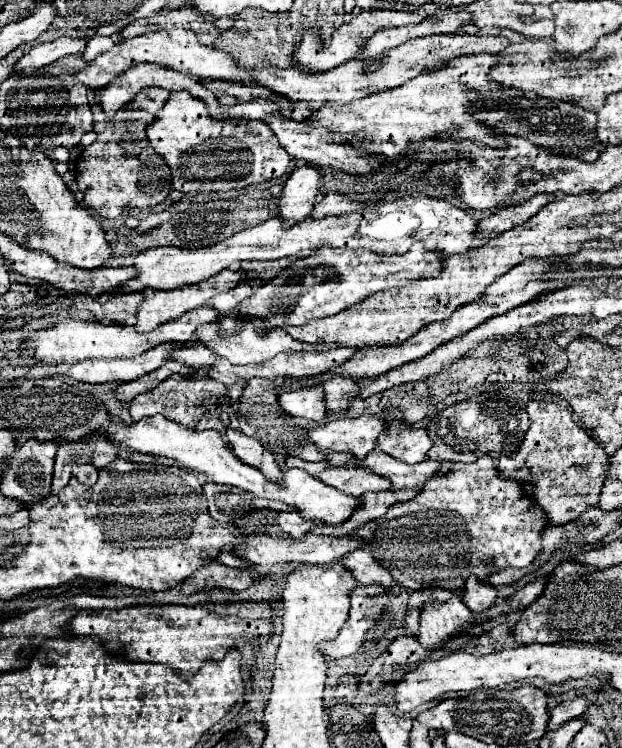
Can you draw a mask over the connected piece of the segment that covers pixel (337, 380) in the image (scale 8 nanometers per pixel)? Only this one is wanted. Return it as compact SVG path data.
M331 376L323 382L325 404L329 412L345 412L351 406L351 398L357 392L357 382L345 376Z

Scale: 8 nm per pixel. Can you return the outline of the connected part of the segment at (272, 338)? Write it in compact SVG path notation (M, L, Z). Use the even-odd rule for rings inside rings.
M217 320L217 322L209 322L209 324L201 324L195 334L197 334L197 338L199 338L201 344L205 344L211 352L215 352L215 354L231 360L231 364L263 362L263 360L269 360L269 358L277 356L277 354L283 352L283 350L297 350L297 352L299 352L299 350L305 350L305 352L315 350L313 344L301 344L301 342L293 340L293 338L291 338L287 332L283 332L281 328L273 328L271 332L259 334L259 332L255 332L255 328L253 328L253 324L251 324L249 320L241 320L239 332L233 332L233 334L223 334L223 332L219 330L219 320Z

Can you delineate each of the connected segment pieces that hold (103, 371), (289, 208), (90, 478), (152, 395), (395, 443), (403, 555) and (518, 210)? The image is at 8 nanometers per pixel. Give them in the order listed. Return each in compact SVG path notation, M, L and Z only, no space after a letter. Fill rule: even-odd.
M159 344L157 348L151 348L127 360L81 360L69 366L67 376L79 382L91 382L91 384L131 382L163 366L163 362L169 356L169 350L171 350L169 344Z
M303 164L295 168L285 182L281 196L279 216L285 220L285 226L303 222L315 204L315 198L321 196L321 172L313 164Z
M77 462L73 464L73 476L77 480L81 480L83 484L87 484L87 486L95 484L97 474L99 474L99 470L93 464L77 464Z
M173 374L169 376L167 380L163 380L159 386L155 386L153 390L145 392L145 394L139 394L135 396L135 400L129 404L129 412L131 412L131 420L139 420L143 416L155 416L155 414L161 414L165 416L167 420L173 420L173 422L179 422L187 428L193 428L197 424L197 420L211 408L215 408L217 400L221 396L229 396L231 398L231 404L235 406L239 402L239 396L245 388L245 382L235 382L233 386L223 386L215 380L211 380L209 376L205 374L193 374L193 378L185 378L185 376L179 376L179 374Z
M393 406L385 408L383 422L387 424L387 430L379 436L379 450L407 464L425 460L425 454L431 448L431 438L425 428L409 426L403 420L401 410Z
M481 456L473 464L455 462L453 470L445 476L433 476L427 480L423 492L419 492L409 502L393 504L387 514L379 520L371 520L365 526L351 532L351 536L359 536L361 540L369 542L373 558L395 576L395 582L407 590L421 590L421 588L445 588L445 590L461 590L465 580L475 574L479 580L485 580L487 570L485 566L493 560L495 570L499 568L525 568L533 562L541 548L541 530L547 526L547 518L543 510L527 496L523 496L519 482L501 480L491 456Z
M535 194L533 198L527 200L527 204L517 204L509 208L501 208L499 212L491 214L489 218L479 222L479 234L481 236L497 236L505 230L511 230L519 224L525 224L535 212L539 212L547 202L555 200L555 194Z

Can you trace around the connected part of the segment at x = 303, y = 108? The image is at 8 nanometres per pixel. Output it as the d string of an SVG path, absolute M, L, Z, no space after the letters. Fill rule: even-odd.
M293 102L293 110L291 110L291 118L295 120L305 120L307 118L307 112L313 110L313 104L307 104L307 102Z

